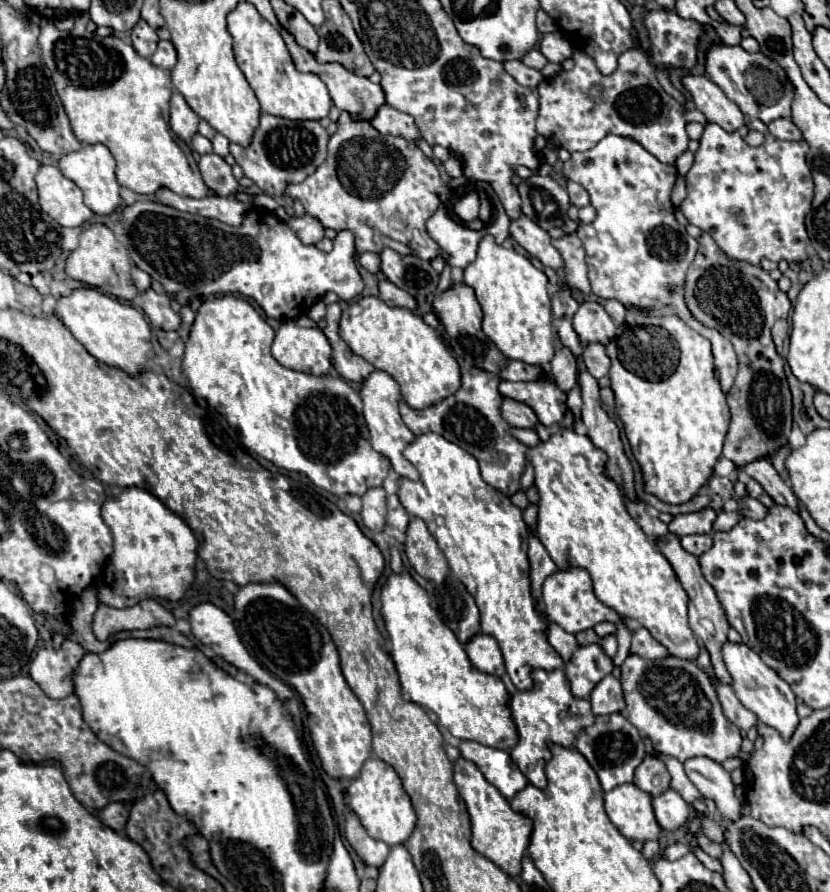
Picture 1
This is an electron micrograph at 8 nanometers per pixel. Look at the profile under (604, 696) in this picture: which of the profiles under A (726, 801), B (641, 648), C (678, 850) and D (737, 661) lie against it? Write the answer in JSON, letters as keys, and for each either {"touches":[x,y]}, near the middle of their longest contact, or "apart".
{"A":"apart","B":"apart","C":"apart","D":"apart"}

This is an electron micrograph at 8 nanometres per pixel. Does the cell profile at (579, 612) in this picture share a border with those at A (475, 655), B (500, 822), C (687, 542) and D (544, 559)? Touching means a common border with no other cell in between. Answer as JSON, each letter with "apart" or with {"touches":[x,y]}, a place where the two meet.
{"A":"apart","B":"apart","C":"apart","D":{"touches":[542,587]}}

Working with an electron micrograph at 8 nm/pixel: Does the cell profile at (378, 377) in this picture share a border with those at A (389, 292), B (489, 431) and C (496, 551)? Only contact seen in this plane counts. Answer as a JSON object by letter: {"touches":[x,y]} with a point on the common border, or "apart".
{"A":"apart","B":{"touches":[403,420]},"C":{"touches":[411,463]}}

